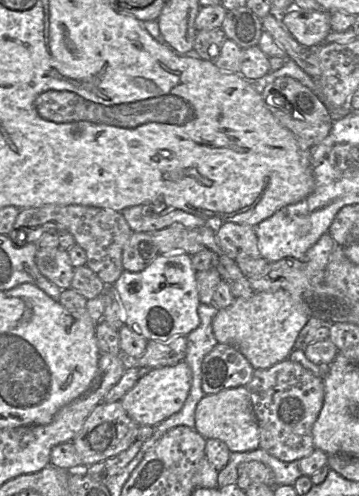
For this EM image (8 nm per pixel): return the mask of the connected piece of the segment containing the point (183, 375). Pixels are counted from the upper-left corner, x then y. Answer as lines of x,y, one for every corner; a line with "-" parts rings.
185,361
152,369
138,379
120,400
127,414
141,426
155,427
183,407
192,384
192,371

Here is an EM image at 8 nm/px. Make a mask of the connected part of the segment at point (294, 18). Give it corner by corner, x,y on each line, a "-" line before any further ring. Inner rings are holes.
292,7
281,16
281,22
298,43
314,48
332,31
331,12
323,9
305,10

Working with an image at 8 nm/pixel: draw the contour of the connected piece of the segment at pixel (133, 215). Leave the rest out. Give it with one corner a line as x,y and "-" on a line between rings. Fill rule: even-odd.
137,205
121,211
133,232
155,232
174,224
195,228
205,225
205,219
179,209
170,209
166,214
152,213
148,205

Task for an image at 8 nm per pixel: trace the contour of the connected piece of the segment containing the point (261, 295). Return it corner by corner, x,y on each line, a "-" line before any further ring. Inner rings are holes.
257,291
250,298
235,298
230,306
218,309
213,319
213,333
219,343
240,351
254,369
267,369
289,358
309,318
287,291

